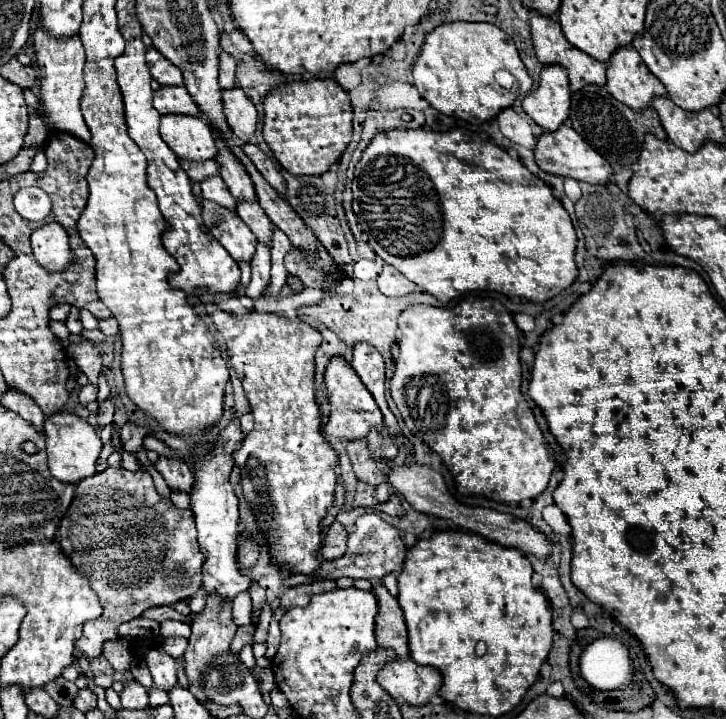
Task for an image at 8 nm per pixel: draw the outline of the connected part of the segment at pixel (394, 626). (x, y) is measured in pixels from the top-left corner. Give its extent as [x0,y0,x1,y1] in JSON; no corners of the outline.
[374,585,410,659]

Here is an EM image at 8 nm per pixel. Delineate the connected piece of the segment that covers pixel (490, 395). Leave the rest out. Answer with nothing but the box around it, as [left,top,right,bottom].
[390,297,554,503]

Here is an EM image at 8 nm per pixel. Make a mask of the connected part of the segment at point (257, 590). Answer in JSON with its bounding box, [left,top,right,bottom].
[248,581,266,619]

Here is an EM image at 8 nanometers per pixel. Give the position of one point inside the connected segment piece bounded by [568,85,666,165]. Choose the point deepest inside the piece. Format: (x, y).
(616, 131)

